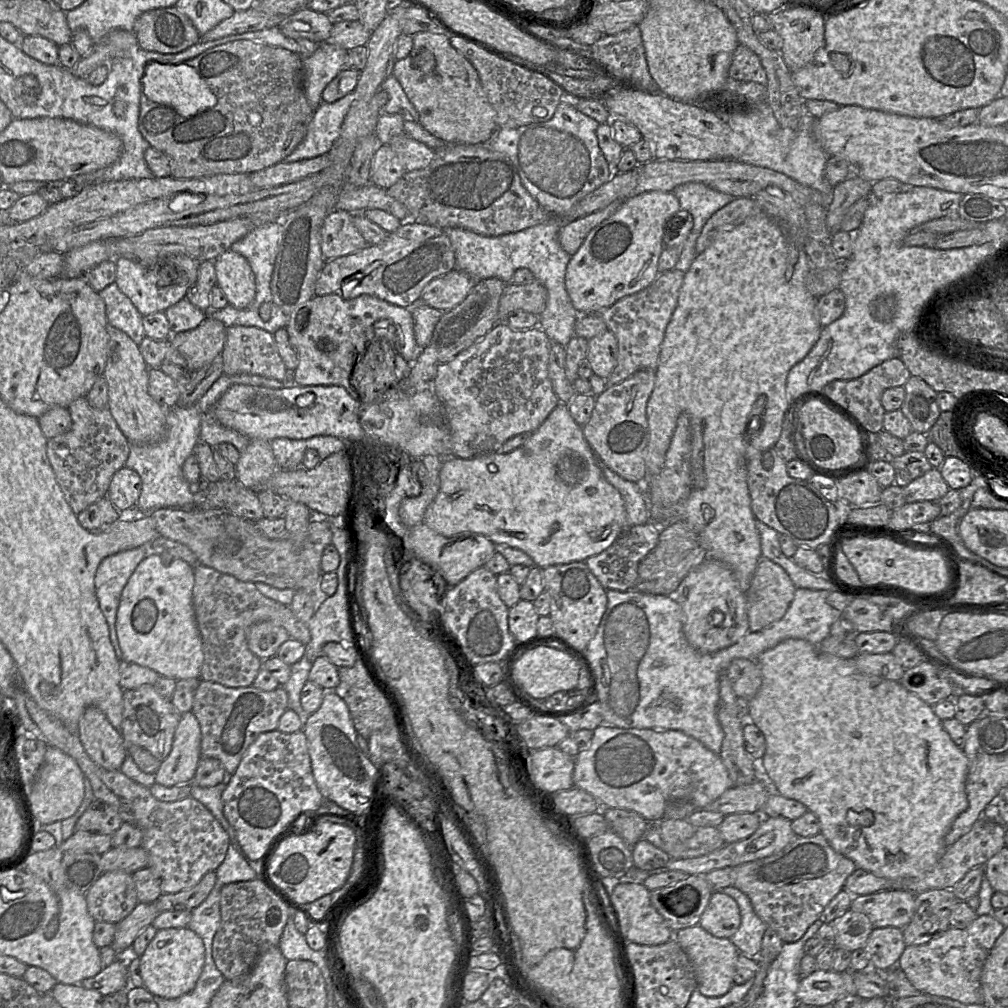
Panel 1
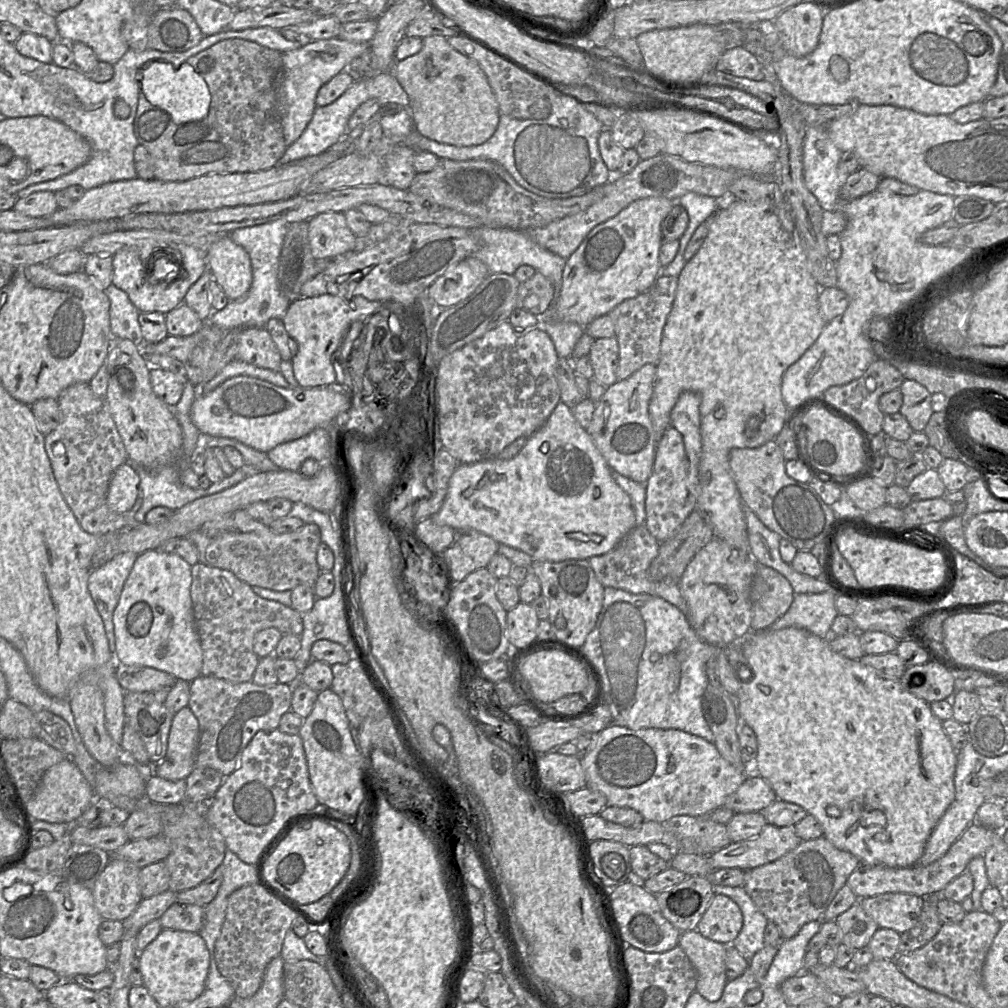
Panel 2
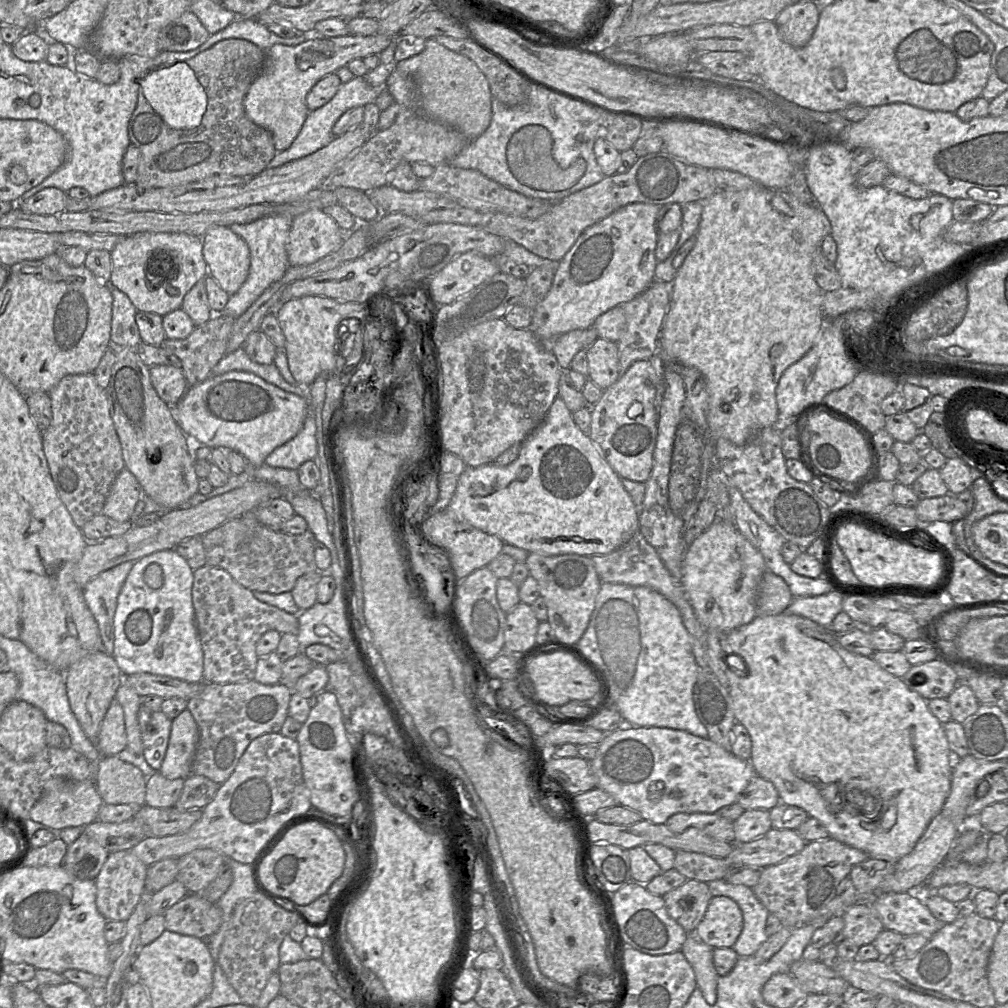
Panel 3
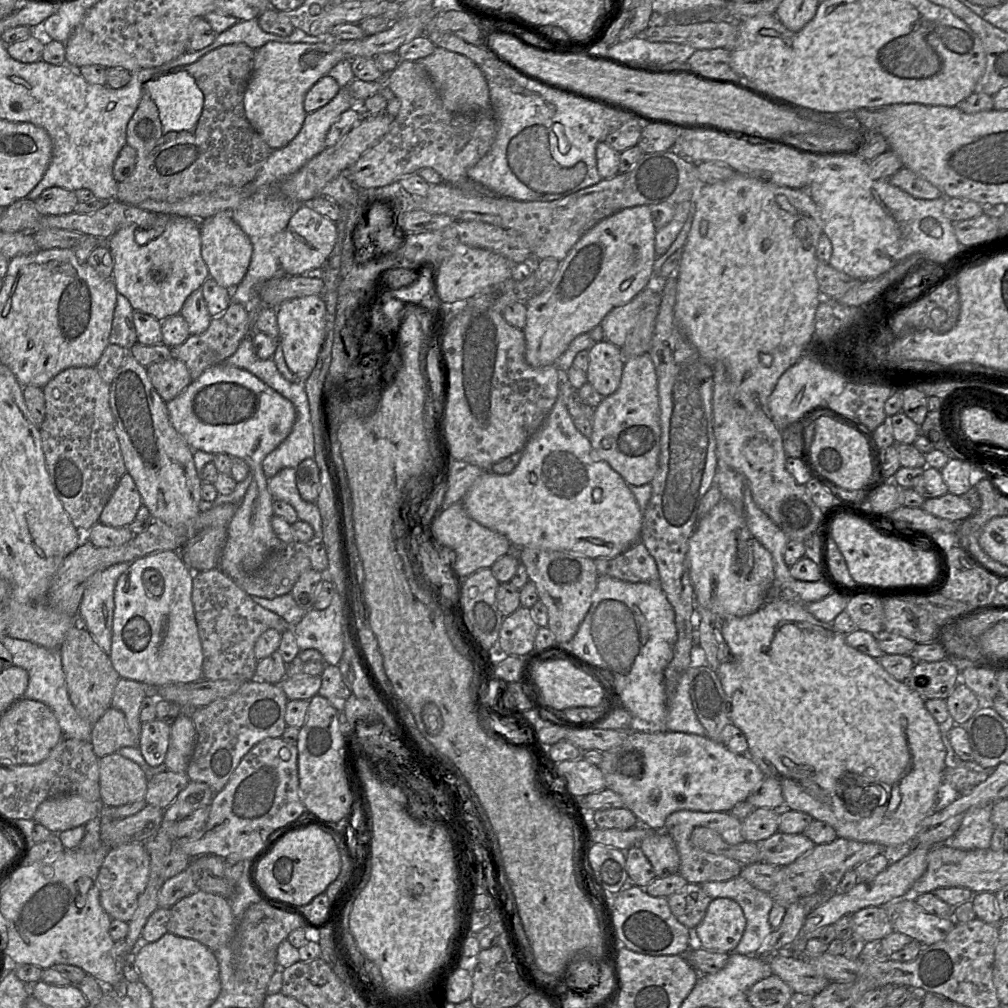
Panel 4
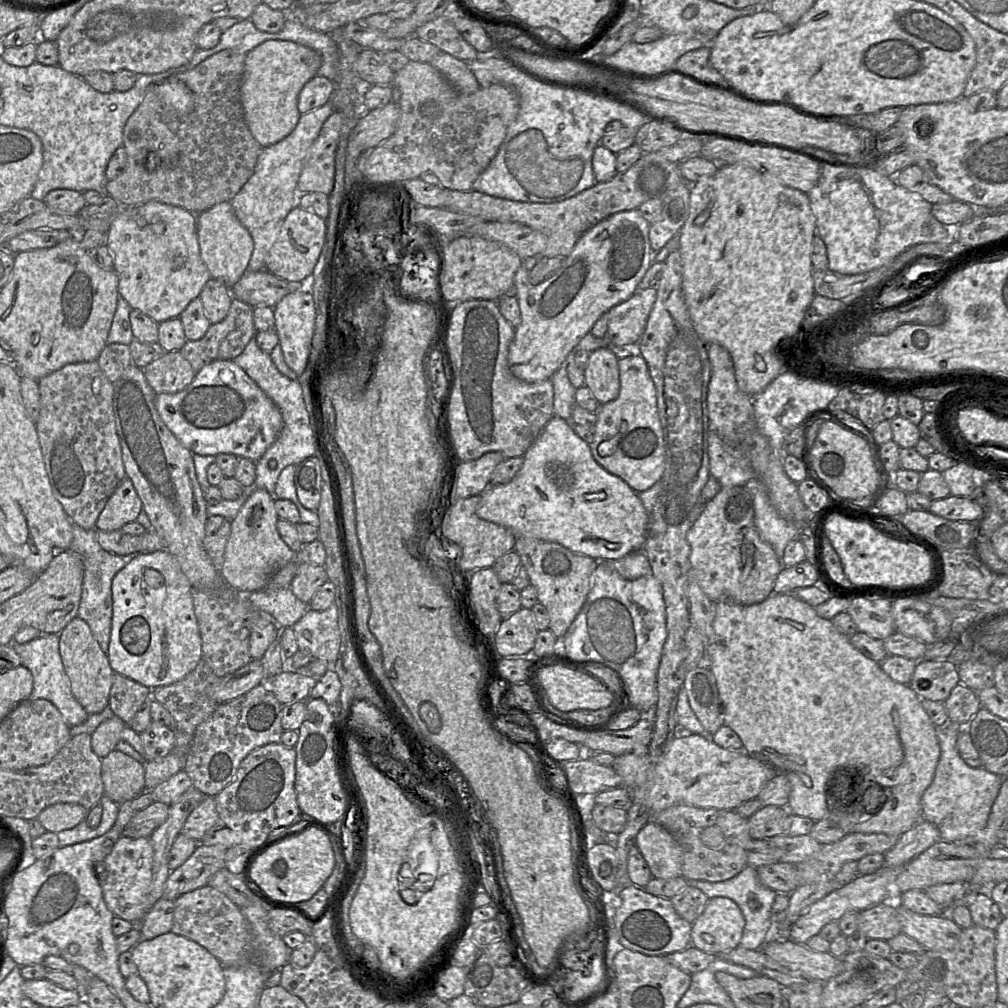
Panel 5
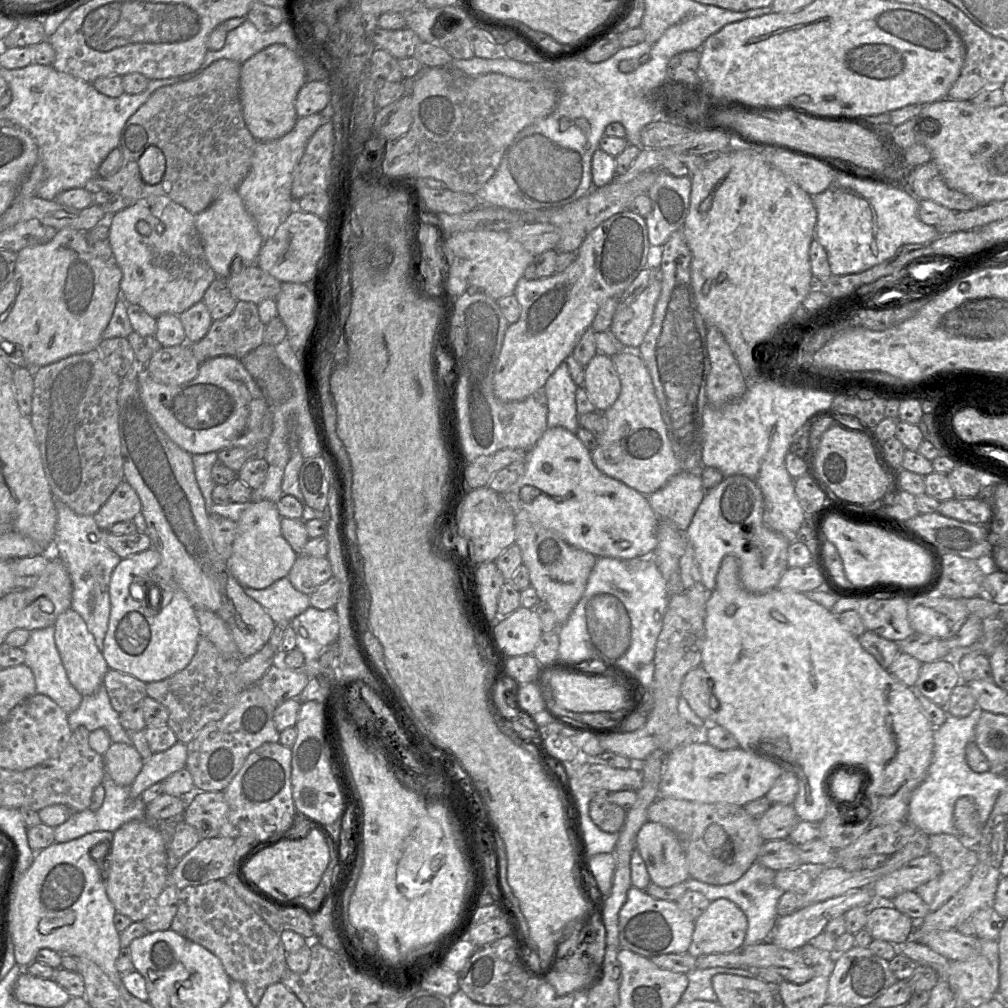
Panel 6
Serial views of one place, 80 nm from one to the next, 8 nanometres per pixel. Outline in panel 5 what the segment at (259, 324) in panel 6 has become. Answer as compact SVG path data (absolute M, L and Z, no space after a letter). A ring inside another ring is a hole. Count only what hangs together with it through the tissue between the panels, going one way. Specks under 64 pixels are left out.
M234 297L227 316L220 322L211 323L201 339L187 340L179 350L180 353L189 361L196 373L212 361L234 360L244 351L247 344L257 333L253 312L254 308L252 306Z

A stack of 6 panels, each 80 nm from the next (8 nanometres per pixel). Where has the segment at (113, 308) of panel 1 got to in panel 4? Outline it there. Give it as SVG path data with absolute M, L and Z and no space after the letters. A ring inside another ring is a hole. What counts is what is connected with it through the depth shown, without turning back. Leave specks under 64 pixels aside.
M118 293L109 343L119 345L128 350L128 352L137 342L133 311L128 299Z

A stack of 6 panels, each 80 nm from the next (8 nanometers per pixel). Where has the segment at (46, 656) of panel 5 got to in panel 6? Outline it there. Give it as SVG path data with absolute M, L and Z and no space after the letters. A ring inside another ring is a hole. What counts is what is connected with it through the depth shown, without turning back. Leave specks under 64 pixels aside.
M48 626L30 631L30 637L26 644L21 647L25 653L25 662L32 670L36 682L36 693L44 694L55 701L67 714L75 711L82 700L82 695L71 684L63 666L59 651L55 643L55 627Z

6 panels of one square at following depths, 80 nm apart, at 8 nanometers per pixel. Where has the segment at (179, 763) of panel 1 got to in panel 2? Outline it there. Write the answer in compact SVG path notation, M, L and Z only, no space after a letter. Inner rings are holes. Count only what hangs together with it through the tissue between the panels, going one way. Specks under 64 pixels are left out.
M189 707L174 714L163 760L153 765L155 775L169 781L186 779L196 766L199 722Z

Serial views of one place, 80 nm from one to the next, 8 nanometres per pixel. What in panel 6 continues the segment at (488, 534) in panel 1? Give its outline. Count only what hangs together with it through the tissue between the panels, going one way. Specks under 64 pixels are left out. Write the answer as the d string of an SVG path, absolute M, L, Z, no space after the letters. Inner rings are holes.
M563 427L547 428L542 437L537 443L527 451L525 460L525 470L518 480L503 494L504 500L511 507L513 513L516 515L521 510L527 511L538 523L543 527L557 532L562 539L568 544L590 552L597 558L610 557L621 560L631 560L635 558L644 558L650 556L657 546L656 530L659 518L650 506L648 496L639 493L638 491L628 487L624 483L614 478L611 478L602 473L593 463L591 452L585 448L582 442L578 439L576 434L571 433Z

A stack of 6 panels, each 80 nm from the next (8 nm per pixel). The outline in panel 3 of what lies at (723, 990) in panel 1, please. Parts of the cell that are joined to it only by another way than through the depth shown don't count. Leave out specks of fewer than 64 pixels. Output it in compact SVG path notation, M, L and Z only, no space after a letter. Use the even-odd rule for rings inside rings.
M694 934L688 935L680 950L694 971L697 987L710 1005L717 1000L717 983L720 977L714 967L713 950L713 947Z

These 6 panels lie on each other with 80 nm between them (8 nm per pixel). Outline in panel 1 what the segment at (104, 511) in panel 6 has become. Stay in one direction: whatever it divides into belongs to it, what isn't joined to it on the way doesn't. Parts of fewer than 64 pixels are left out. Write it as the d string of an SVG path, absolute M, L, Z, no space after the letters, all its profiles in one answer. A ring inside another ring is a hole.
M127 467L120 468L110 482L107 497L122 514L137 506L142 491L139 474Z

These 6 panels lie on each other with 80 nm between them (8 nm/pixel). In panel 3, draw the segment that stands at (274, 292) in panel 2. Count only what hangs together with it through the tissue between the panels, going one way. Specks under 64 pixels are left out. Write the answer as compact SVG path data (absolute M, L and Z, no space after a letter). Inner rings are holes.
M267 216L267 217L263 217L260 219L257 219L253 222L250 223L246 223L246 224L233 224L230 226L231 230L237 234L238 236L240 236L248 245L249 250L250 250L250 269L249 269L249 274L247 279L245 280L245 282L242 284L242 286L233 294L230 295L229 300L225 306L225 308L221 311L221 313L215 313L215 314L223 314L223 315L227 315L230 316L234 319L238 318L239 316L241 316L252 304L253 302L262 294L262 292L273 282L279 280L283 274L285 273L286 269L289 267L289 262L288 262L288 257L287 257L287 244L288 244L288 239L289 239L289 232L290 232L290 228L291 228L291 223L292 223L292 219L286 217L286 216Z

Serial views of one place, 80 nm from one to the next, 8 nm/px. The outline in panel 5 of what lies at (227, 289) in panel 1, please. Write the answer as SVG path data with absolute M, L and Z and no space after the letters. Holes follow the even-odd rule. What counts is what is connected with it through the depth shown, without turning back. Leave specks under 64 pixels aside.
M221 202L197 217L197 235L200 255L213 279L224 282L230 288L248 270L254 250L253 239L237 219L231 202Z

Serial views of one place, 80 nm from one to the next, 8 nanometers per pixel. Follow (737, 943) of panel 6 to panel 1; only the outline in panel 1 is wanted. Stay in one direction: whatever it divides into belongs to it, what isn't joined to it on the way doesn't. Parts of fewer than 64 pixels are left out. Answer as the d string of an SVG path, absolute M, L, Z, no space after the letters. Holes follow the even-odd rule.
M714 891L700 916L698 925L717 938L730 938L741 923L737 902L725 893Z

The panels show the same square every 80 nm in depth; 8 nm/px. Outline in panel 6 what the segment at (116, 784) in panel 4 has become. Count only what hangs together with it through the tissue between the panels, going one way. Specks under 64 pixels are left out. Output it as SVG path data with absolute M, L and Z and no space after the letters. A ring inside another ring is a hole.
M112 742L103 755L105 775L116 784L129 787L143 766L143 758L133 744Z

